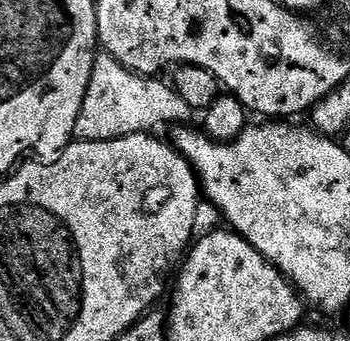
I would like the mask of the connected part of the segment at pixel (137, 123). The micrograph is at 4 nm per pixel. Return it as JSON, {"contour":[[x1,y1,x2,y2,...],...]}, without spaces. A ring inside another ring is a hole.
{"contour":[[97,53,90,84,86,88,86,100,82,100,82,108,78,112,75,137,82,142,109,142,131,134,155,131,155,126,163,122,174,124,191,119,188,117,193,117,192,106,186,104,175,85,168,83,167,86,160,81,164,80,135,74,109,54]]}

